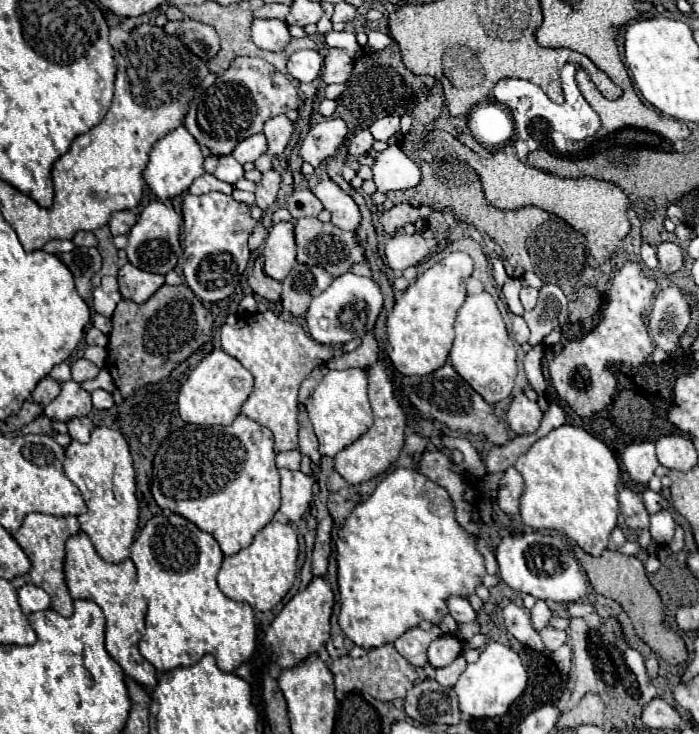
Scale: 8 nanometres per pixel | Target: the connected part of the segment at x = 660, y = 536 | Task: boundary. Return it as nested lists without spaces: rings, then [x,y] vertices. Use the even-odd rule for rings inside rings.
[[[661,510],[650,516],[650,534],[660,545],[667,545],[673,538],[676,522],[668,510]]]

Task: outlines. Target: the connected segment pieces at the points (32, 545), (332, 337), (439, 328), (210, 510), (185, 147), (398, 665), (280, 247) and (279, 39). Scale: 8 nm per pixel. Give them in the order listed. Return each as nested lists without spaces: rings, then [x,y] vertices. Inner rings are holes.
[[[42,512],[26,514],[20,530],[14,532],[14,540],[20,544],[20,548],[32,562],[32,568],[28,572],[30,582],[50,594],[52,608],[62,616],[70,616],[74,610],[72,596],[64,582],[64,542],[66,542],[66,538],[70,538],[78,532],[80,532],[80,524],[74,516],[52,516],[52,514],[42,514]]]
[[[346,274],[340,278],[334,278],[334,282],[312,300],[306,322],[310,336],[326,346],[344,346],[346,342],[354,338],[364,338],[376,322],[376,316],[382,310],[382,294],[374,280]]]
[[[452,252],[446,260],[432,264],[398,298],[386,322],[386,354],[392,366],[404,376],[426,376],[438,370],[452,348],[456,308],[466,298],[466,280],[472,274],[472,258],[464,252]]]
[[[240,414],[230,426],[208,426],[202,428],[198,424],[186,424],[180,430],[172,432],[154,456],[154,474],[152,474],[152,494],[156,504],[162,510],[170,510],[192,524],[196,524],[202,532],[208,532],[220,544],[224,556],[232,556],[238,550],[252,544],[252,538],[272,520],[274,512],[280,508],[280,476],[274,464],[274,440],[272,432],[262,424],[250,420]],[[182,450],[184,454],[176,454],[176,460],[168,462],[168,452]]]
[[[178,126],[172,132],[168,132],[166,136],[162,136],[150,150],[148,154],[148,164],[142,172],[142,178],[146,182],[146,186],[150,188],[150,192],[160,198],[160,200],[170,200],[180,196],[182,192],[186,192],[190,188],[190,184],[204,174],[202,170],[202,162],[204,156],[200,152],[200,144],[194,140],[194,136],[184,128]]]
[[[386,644],[380,648],[372,648],[368,656],[362,656],[358,660],[350,658],[350,656],[340,656],[332,662],[330,672],[334,676],[334,684],[336,690],[340,692],[352,692],[352,690],[360,690],[366,692],[370,696],[374,696],[376,700],[396,700],[396,698],[404,698],[408,688],[414,686],[418,674],[416,668],[398,654],[398,650],[394,648],[394,644]]]
[[[278,222],[272,224],[264,246],[264,272],[274,280],[284,280],[296,266],[296,242],[294,224]]]
[[[254,18],[252,22],[252,40],[258,48],[280,52],[290,40],[286,22],[278,18]]]

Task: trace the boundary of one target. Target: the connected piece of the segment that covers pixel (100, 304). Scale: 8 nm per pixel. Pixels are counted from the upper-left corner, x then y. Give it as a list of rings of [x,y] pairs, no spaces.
[[[100,286],[94,288],[94,304],[92,306],[94,306],[94,310],[98,314],[102,314],[106,318],[110,318],[114,314],[114,310],[116,310],[116,306],[118,306],[120,300],[122,300],[122,294],[120,292],[106,294],[106,292],[102,292]]]

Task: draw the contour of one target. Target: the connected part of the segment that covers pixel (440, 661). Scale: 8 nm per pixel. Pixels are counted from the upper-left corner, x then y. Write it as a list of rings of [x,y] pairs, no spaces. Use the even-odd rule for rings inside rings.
[[[442,634],[428,648],[428,662],[434,668],[444,668],[462,654],[464,642],[456,634]]]

